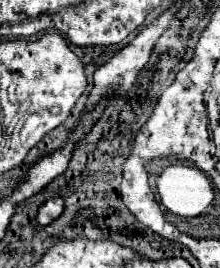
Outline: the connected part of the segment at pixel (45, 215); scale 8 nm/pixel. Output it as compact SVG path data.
M53 197L47 199L39 211L37 211L37 223L39 225L49 225L53 219L57 219L63 213L63 199L61 197Z

